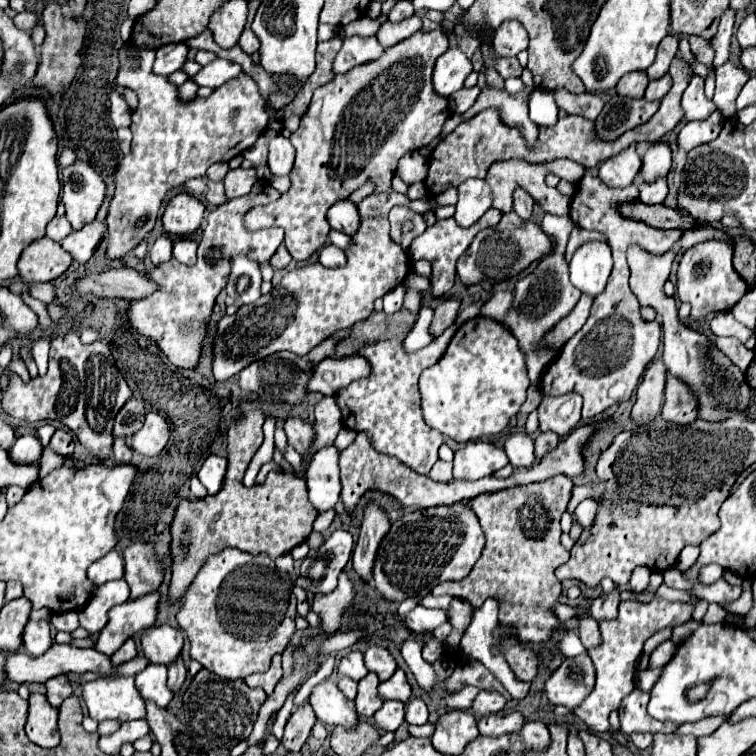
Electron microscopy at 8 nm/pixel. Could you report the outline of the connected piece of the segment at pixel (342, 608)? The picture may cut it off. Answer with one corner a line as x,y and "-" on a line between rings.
342,571
338,577
338,586
328,596
316,596
312,610
320,616
320,636
336,634
344,624
344,614
352,608
356,588
350,578

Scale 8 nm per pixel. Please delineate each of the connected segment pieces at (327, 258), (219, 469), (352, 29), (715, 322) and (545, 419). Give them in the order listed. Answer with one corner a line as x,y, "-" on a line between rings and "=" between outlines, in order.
328,244
328,246
324,246
320,250
318,262
324,264
324,266
328,266
328,268
338,268
338,266
346,264
346,254
340,248
336,248
334,244
=
212,454
202,464
202,468
198,472
198,480
206,486
208,494
216,494
222,488
224,474
226,474
226,458
220,458
220,456
=
362,16
362,18
358,18
358,20
350,22
348,26
342,26
340,36
342,36
342,38
348,38
348,36
352,36
352,34
372,36
372,34
376,34
376,32
378,32
378,28
380,28
380,26
382,26
380,22
376,22
376,20
368,18
368,16
=
730,311
719,312
710,321
710,329
715,336
734,336
744,344
753,331
737,322
=
568,393
558,398
544,396
538,406
540,432
552,430
558,436
566,436
580,422
580,408
583,399
577,393

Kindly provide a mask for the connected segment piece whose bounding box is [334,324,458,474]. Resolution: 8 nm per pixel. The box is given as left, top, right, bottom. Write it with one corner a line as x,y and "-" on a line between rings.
452,324
432,344
416,352
406,352
400,340
376,340
374,344
360,348
358,354
368,360
370,374
366,378
354,380
334,394
336,404
342,410
342,424
346,428
354,432
366,432
376,452
402,460
402,464
412,468
416,474
430,472
438,460
438,448
444,442
444,436
428,428
422,420
418,376
424,368
430,368
442,358
456,330
458,326

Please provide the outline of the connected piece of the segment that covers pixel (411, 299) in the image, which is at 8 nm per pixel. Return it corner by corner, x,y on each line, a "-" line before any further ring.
404,284
404,290
406,290
406,294
404,294
404,308
408,308
408,310
418,318
422,292
418,292
418,290
414,290
414,288
410,288
410,286
406,286
406,284

